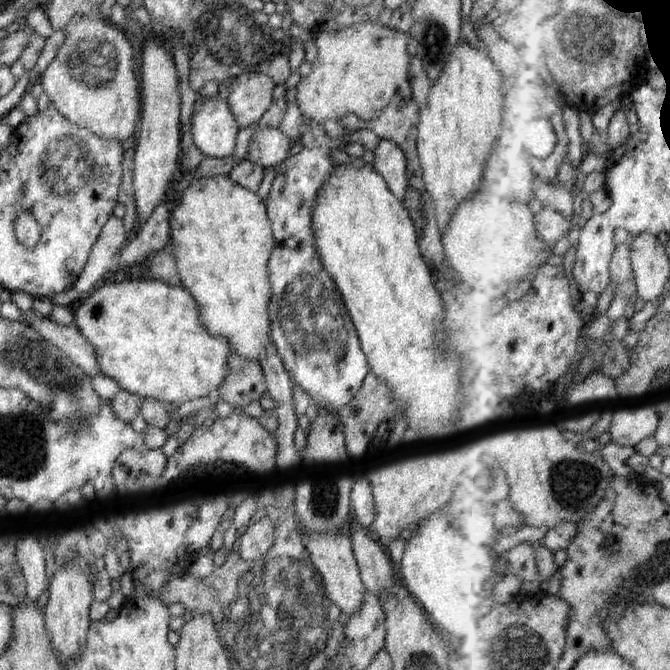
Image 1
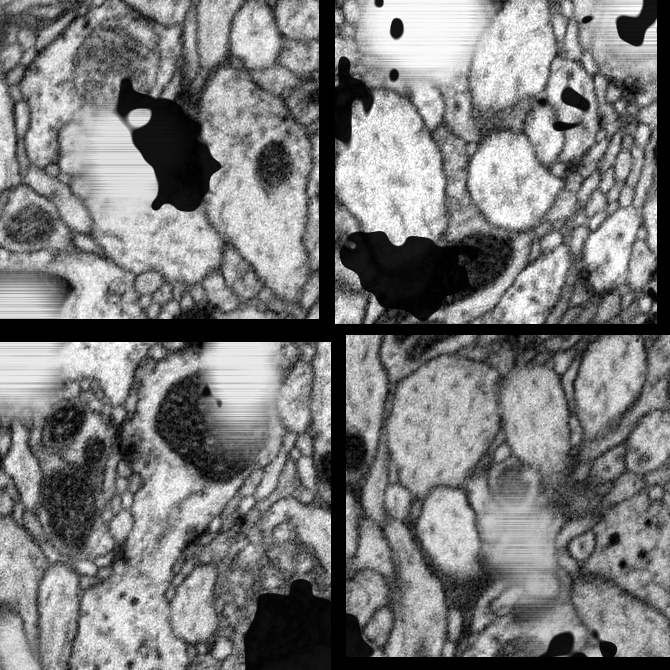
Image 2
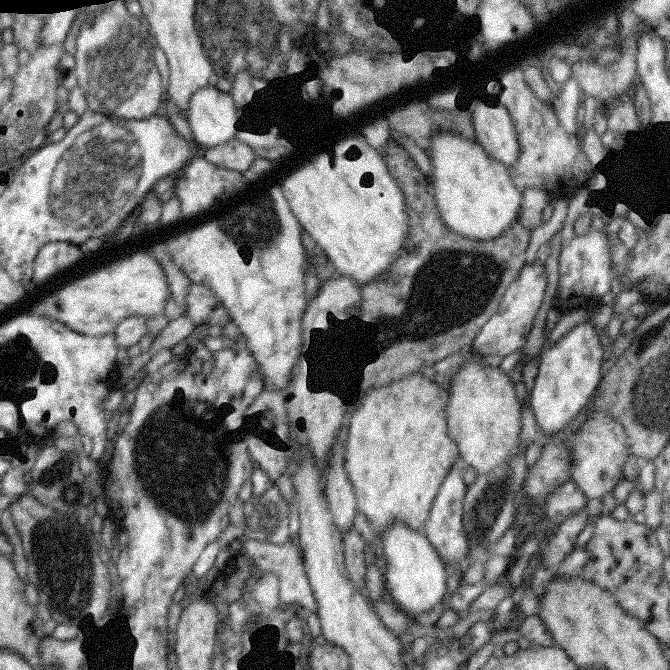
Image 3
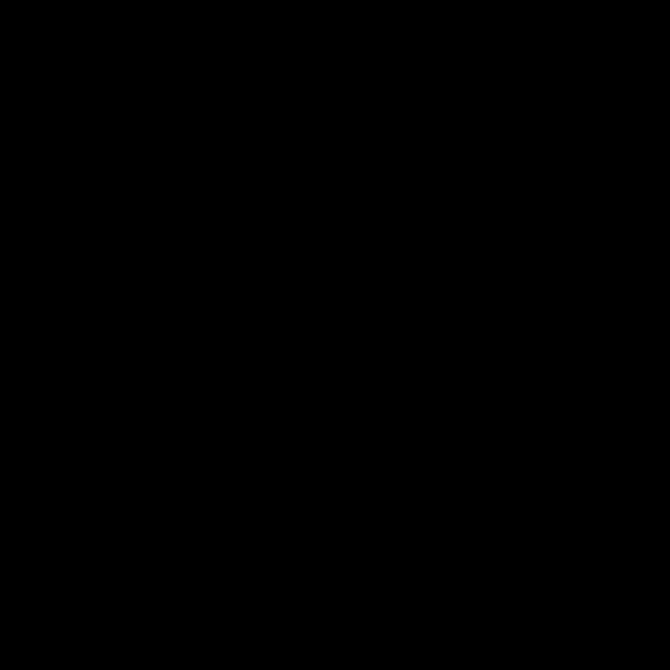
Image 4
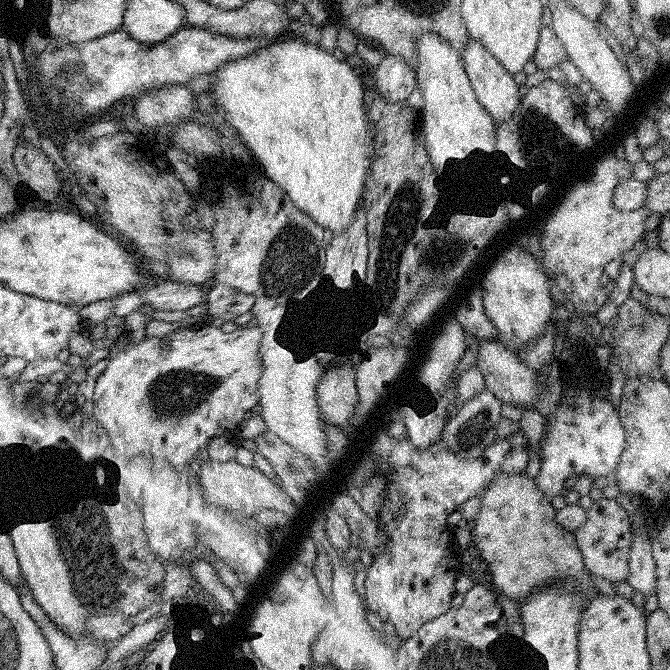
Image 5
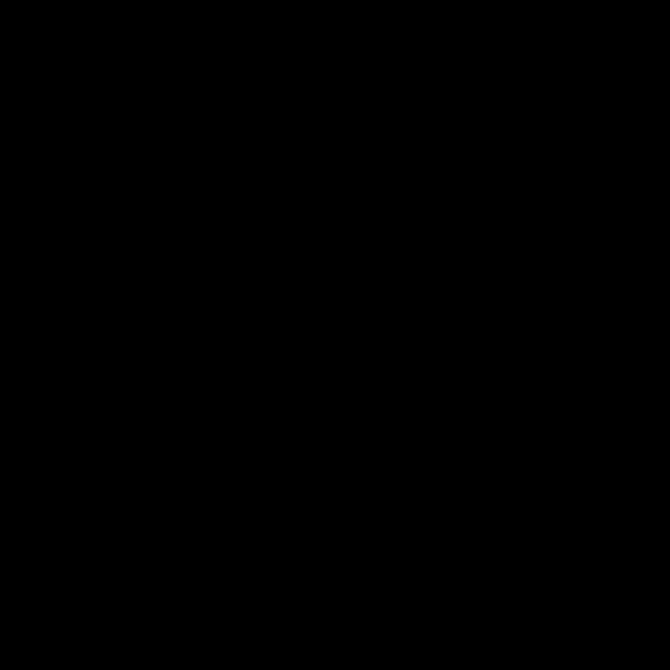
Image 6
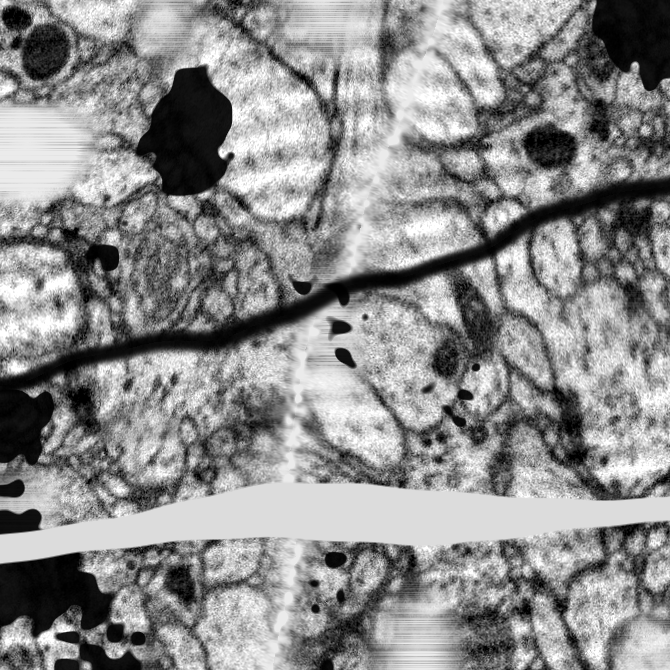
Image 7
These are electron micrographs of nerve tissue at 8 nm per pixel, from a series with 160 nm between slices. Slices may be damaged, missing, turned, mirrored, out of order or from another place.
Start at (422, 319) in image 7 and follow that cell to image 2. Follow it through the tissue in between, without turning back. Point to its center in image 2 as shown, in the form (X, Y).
(444, 416)

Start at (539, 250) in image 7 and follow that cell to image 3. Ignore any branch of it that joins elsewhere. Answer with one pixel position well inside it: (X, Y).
(569, 372)

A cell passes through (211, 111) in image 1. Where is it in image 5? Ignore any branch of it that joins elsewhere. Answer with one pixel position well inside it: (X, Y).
(151, 16)

